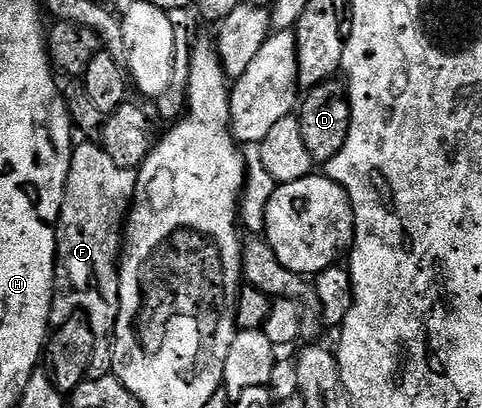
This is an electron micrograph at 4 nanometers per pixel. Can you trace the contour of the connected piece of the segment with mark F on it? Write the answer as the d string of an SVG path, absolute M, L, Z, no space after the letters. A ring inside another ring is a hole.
M80 142L72 148L70 173L56 222L56 286L52 292L52 323L61 325L76 312L87 316L96 338L87 378L97 379L112 374L112 341L120 312L122 236L136 197L137 172L116 165L99 142Z

